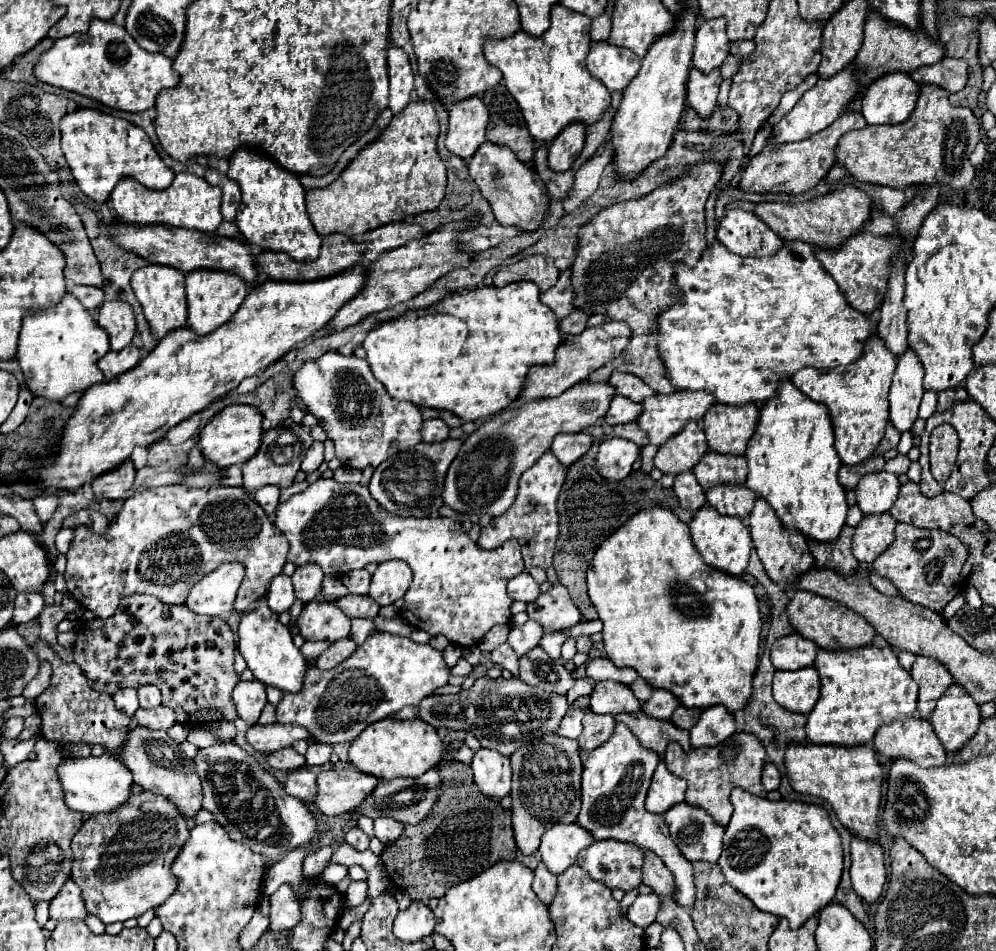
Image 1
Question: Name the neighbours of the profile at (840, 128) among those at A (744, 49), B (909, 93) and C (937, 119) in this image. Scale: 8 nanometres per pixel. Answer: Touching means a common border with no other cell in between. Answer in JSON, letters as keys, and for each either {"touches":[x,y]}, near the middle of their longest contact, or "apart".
{"A":"apart","B":{"touches":[864,117]},"C":{"touches":[841,136]}}

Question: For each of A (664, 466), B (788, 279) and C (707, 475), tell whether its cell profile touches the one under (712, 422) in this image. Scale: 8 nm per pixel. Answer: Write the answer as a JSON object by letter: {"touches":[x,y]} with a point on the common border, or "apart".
{"A":{"touches":[704,434]},"B":{"touches":[737,405]},"C":{"touches":[725,454]}}

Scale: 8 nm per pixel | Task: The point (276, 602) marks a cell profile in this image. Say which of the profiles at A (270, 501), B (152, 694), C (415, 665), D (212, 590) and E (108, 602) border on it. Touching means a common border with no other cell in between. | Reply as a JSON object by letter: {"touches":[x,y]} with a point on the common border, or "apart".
{"A":"apart","B":"apart","C":"apart","D":"apart","E":{"touches":[270,581]}}

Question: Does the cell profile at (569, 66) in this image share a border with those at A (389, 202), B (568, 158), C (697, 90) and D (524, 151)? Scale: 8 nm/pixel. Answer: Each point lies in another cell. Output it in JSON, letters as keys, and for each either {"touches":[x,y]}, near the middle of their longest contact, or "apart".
{"A":"apart","B":{"touches":[565,127]},"C":"apart","D":{"touches":[519,109]}}

